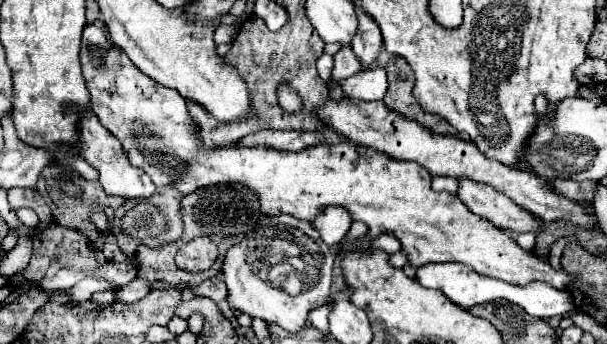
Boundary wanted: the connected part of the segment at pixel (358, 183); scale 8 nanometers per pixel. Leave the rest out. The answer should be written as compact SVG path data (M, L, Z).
M97 19L85 25L81 43L81 67L91 95L89 111L97 115L99 123L123 143L129 161L135 167L147 171L147 175L157 187L177 187L177 191L187 195L201 187L237 181L249 185L249 189L259 197L261 211L265 211L265 215L287 213L301 221L313 219L313 215L317 215L321 207L341 205L351 213L353 221L363 221L369 225L369 239L375 239L381 233L391 233L399 237L399 241L403 243L403 251L409 257L409 263L413 263L415 267L423 267L427 263L455 261L473 267L479 275L495 277L511 285L545 281L555 289L569 289L569 285L573 283L573 275L569 275L565 269L553 269L549 261L537 257L533 251L521 249L505 229L499 229L491 221L471 213L457 195L451 195L447 191L435 193L431 189L431 175L423 167L417 167L417 163L413 161L401 163L355 143L321 145L299 153L269 151L267 147L237 147L235 143L223 147L221 151L205 151L205 147L201 147L201 139L197 139L197 127L193 125L187 113L187 101L183 101L177 91L163 87L143 75L137 67L133 67L131 59L119 47L107 41L111 39L103 21Z

